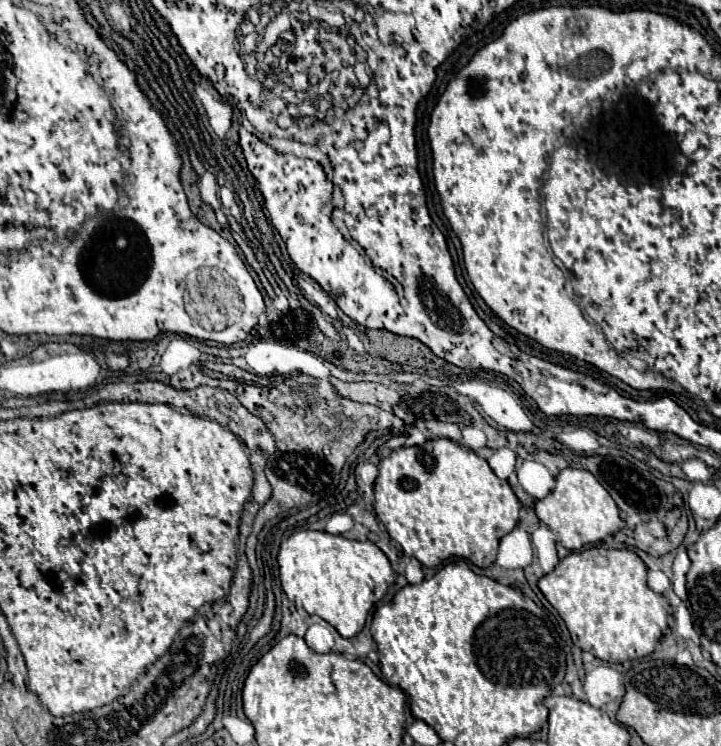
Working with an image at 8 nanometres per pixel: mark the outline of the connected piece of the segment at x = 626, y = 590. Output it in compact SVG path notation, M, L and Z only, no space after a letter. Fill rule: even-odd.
M592 547L584 551L572 551L554 567L552 573L544 575L538 581L538 587L542 595L548 599L548 603L564 619L574 645L608 663L628 659L632 661L650 655L664 631L668 629L668 601L646 585L646 565L633 550ZM596 555L602 555L606 561L600 565L596 561Z

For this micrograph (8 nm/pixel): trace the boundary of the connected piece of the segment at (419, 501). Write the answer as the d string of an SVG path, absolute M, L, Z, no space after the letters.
M432 439L420 447L400 447L388 459L380 461L380 475L374 485L374 510L386 525L388 535L398 541L408 557L418 559L424 567L438 567L452 557L490 567L496 561L500 539L510 533L520 519L520 501L508 481L498 479L486 459L466 451L450 439Z

